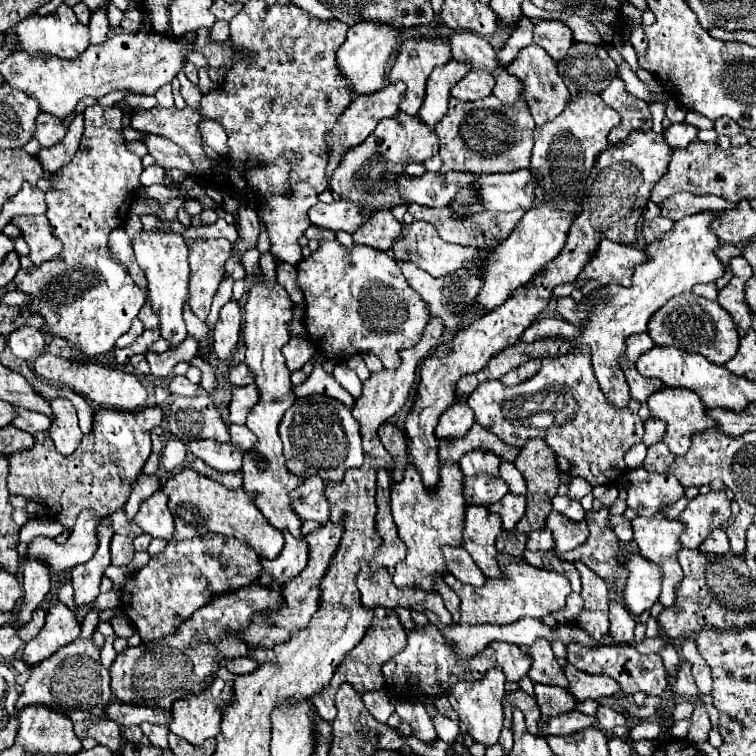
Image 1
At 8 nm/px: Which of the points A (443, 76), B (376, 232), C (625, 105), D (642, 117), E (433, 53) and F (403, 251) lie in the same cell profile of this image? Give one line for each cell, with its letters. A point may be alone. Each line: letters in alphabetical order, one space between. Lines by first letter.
A
B
C D
E
F

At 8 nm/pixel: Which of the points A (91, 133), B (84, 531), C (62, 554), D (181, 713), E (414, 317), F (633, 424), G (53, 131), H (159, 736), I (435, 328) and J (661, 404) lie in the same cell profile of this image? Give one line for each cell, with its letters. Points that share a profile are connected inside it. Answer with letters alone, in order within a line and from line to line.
A
B C
D
E
F
G
H
I
J

